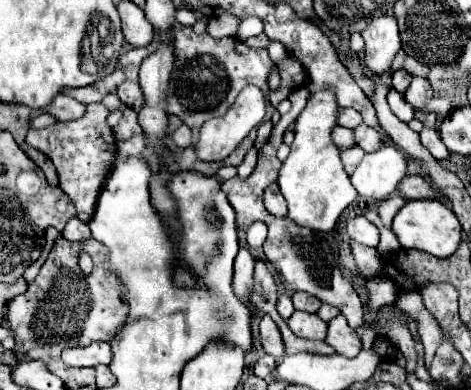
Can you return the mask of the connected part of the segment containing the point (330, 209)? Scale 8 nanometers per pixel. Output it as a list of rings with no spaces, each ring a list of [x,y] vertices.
[[[328,89],[316,91],[308,97],[304,111],[294,123],[294,143],[288,159],[282,163],[278,187],[288,201],[288,217],[300,227],[308,227],[318,233],[334,229],[340,213],[356,199],[356,189],[350,183],[348,173],[342,167],[340,151],[332,141],[332,129],[338,119],[336,95]]]

